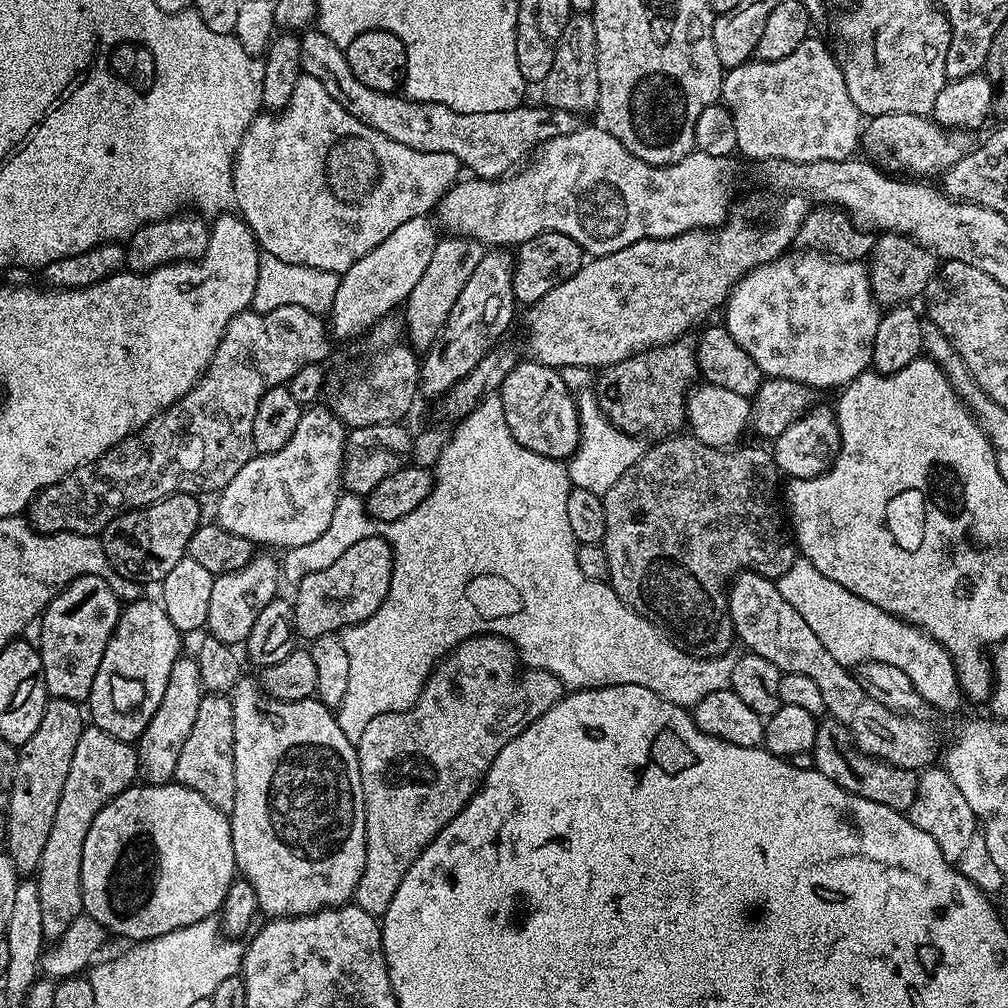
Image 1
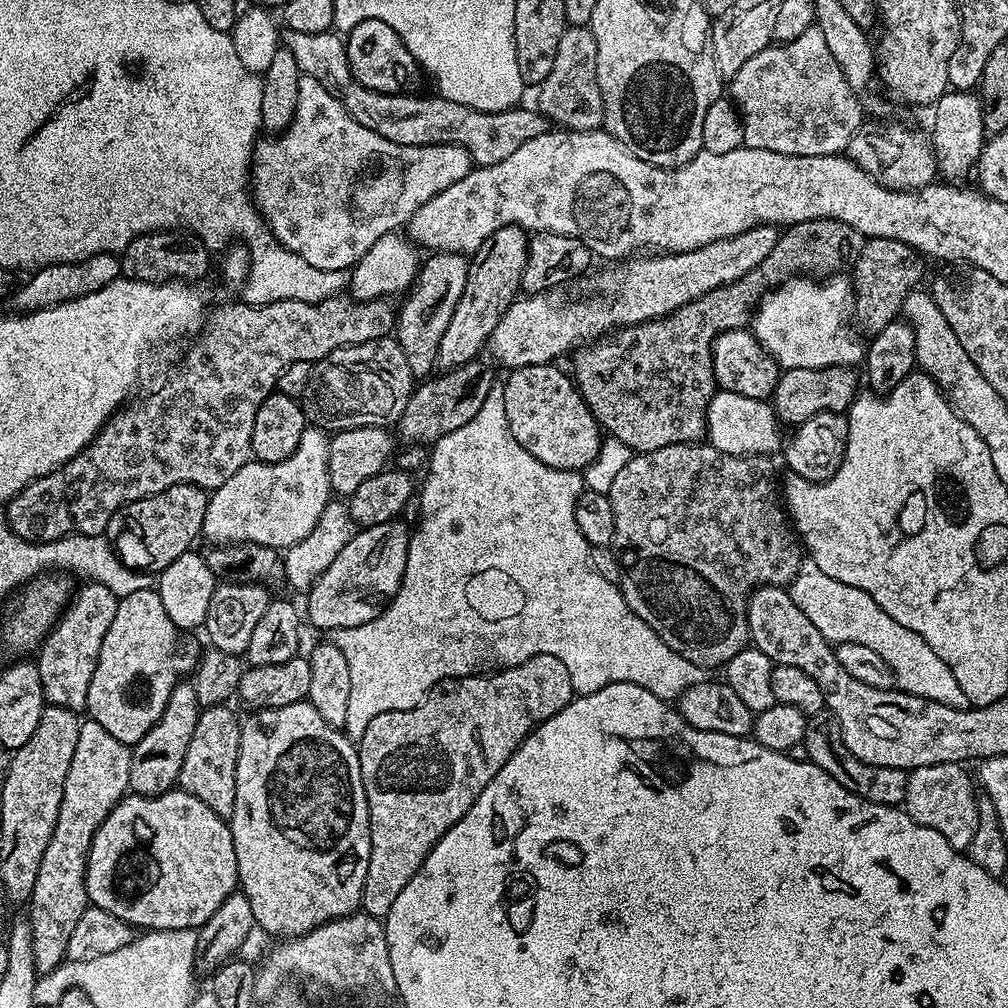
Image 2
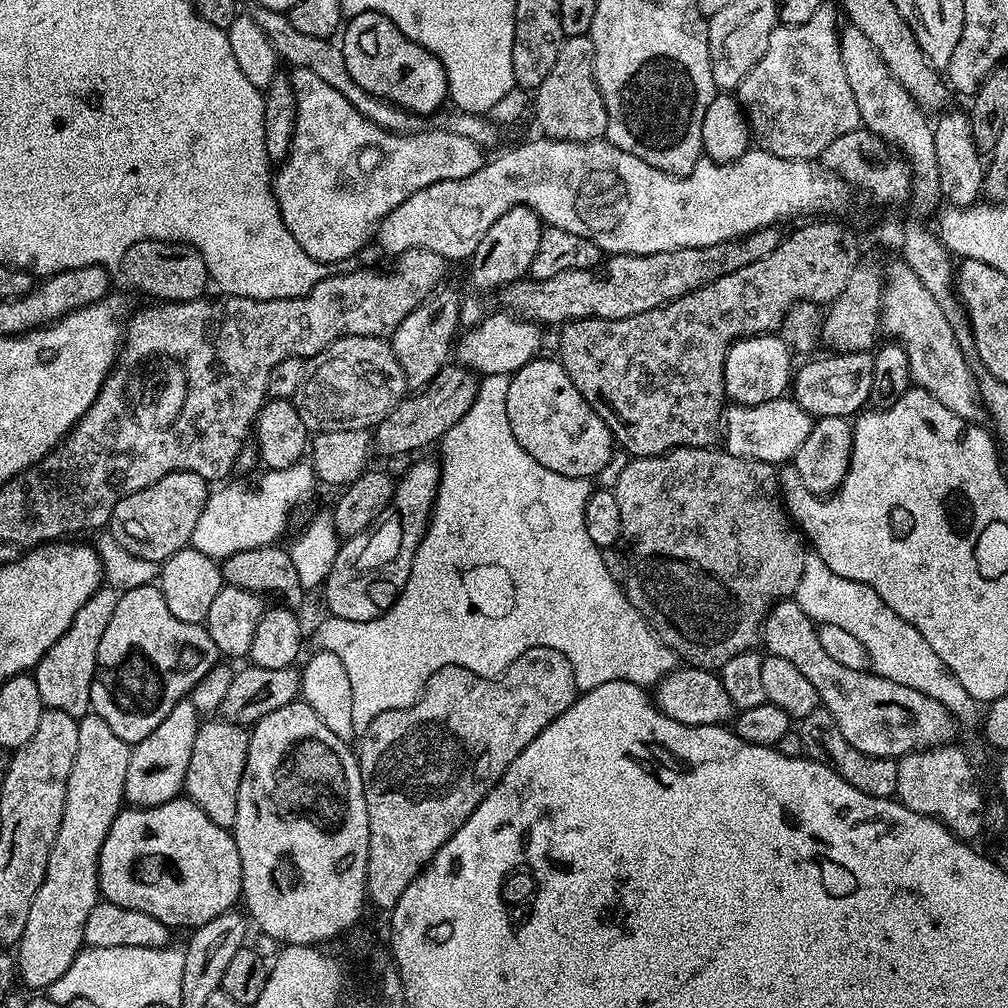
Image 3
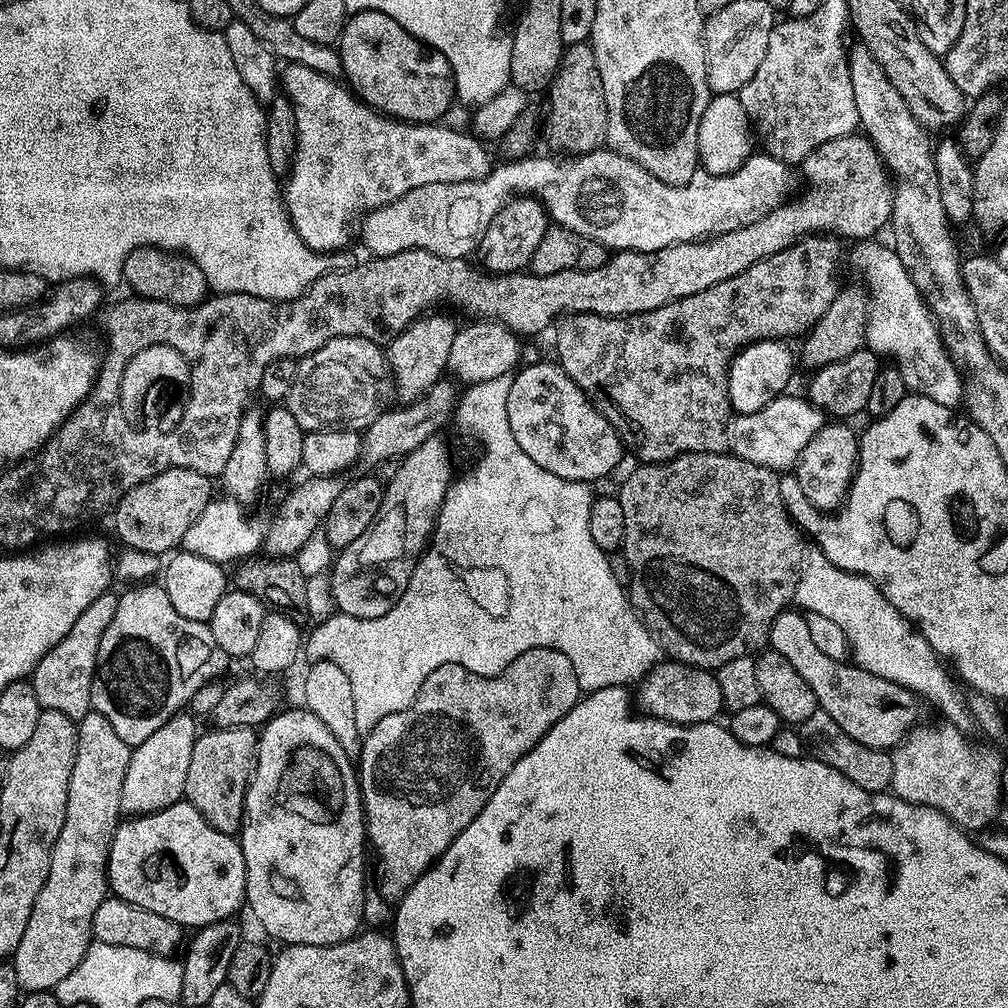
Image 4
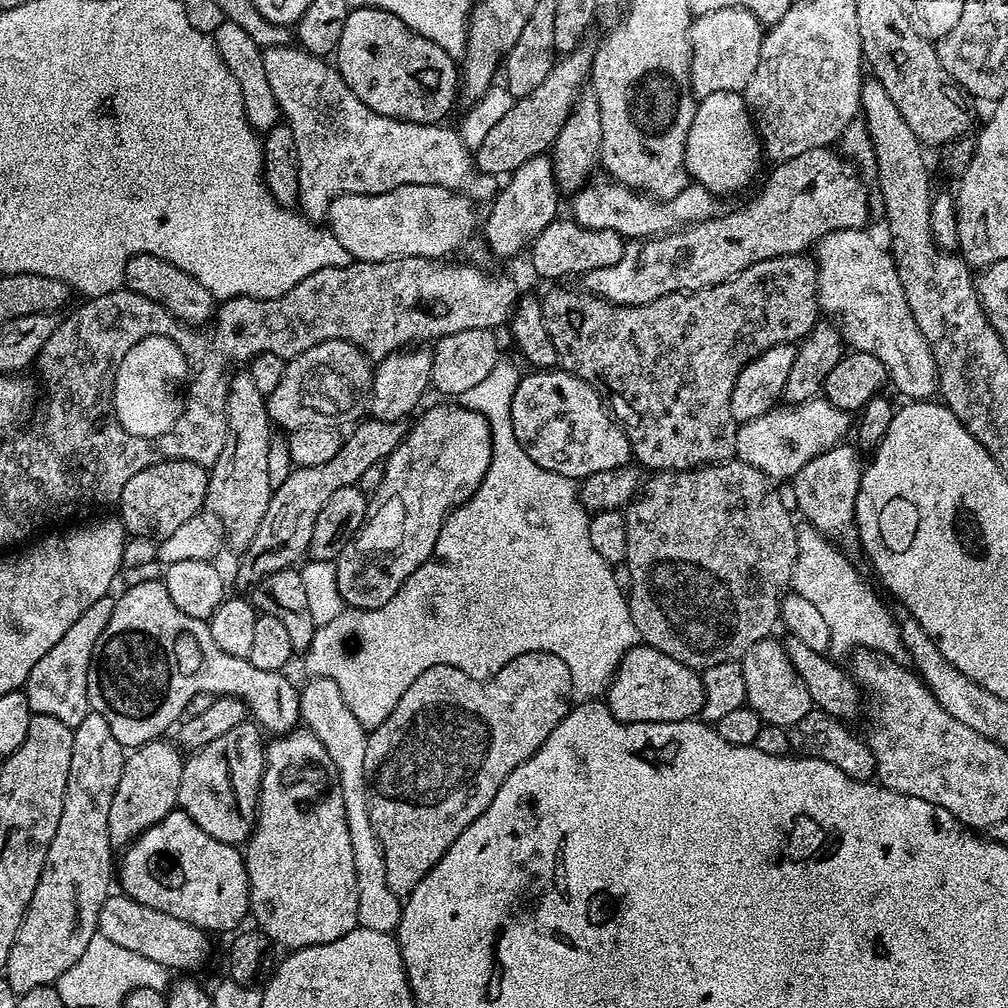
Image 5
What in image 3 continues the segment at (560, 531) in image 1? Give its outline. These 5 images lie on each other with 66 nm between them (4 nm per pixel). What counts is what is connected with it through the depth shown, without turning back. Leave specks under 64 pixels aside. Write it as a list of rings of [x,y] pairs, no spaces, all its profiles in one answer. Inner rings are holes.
[[[490,374],[483,377],[470,410],[466,410],[464,417],[438,442],[440,485],[436,491],[436,501],[432,507],[428,529],[424,532],[422,542],[414,554],[414,562],[410,566],[410,578],[406,578],[406,586],[388,612],[366,622],[352,620],[352,652],[339,652],[338,658],[342,658],[342,666],[346,666],[346,674],[350,674],[350,694],[354,694],[354,730],[357,734],[367,732],[370,722],[374,722],[378,714],[409,708],[415,700],[420,699],[428,679],[438,670],[451,664],[470,670],[476,676],[495,678],[505,672],[518,657],[526,654],[526,650],[549,648],[566,654],[574,670],[574,682],[580,690],[597,688],[606,682],[619,680],[641,686],[655,686],[677,667],[676,653],[671,652],[662,641],[656,639],[648,623],[641,618],[640,612],[628,601],[621,581],[619,584],[612,577],[612,572],[604,561],[605,553],[591,540],[584,525],[587,500],[594,491],[593,481],[589,478],[570,478],[554,474],[554,470],[546,470],[546,466],[534,462],[534,458],[530,458],[530,454],[526,454],[526,450],[518,446],[510,430],[510,418],[506,418],[506,390],[510,390],[510,377],[506,374]]]

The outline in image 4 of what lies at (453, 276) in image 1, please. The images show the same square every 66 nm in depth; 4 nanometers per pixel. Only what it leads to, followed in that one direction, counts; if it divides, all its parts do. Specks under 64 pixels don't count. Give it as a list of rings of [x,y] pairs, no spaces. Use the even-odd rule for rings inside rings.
[[[428,314],[416,320],[406,331],[398,334],[386,345],[394,396],[400,399],[397,401],[401,405],[413,404],[415,400],[426,395],[442,378],[442,370],[447,369],[450,346],[454,346],[458,324],[448,316],[432,315],[436,314]]]

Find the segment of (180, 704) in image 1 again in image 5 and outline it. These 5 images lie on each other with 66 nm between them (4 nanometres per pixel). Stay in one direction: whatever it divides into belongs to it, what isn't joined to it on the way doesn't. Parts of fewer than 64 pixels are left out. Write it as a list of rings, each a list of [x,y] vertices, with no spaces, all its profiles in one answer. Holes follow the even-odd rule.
[[[164,738],[152,740],[127,753],[118,790],[114,790],[114,802],[110,802],[110,842],[113,849],[127,848],[177,807],[185,757],[175,743],[167,744],[166,741]]]

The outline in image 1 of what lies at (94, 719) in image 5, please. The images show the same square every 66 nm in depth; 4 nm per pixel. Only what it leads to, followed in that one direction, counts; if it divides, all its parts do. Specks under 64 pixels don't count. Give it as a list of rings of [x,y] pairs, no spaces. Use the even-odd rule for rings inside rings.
[[[95,726],[85,727],[78,738],[78,746],[74,746],[70,774],[66,774],[66,786],[62,786],[62,798],[58,798],[54,826],[50,826],[50,838],[46,838],[46,850],[42,850],[40,867],[34,876],[42,908],[42,930],[49,941],[59,940],[62,934],[66,934],[70,922],[84,911],[80,889],[82,846],[86,846],[90,822],[98,818],[102,806],[137,783],[139,771],[140,757],[129,741],[114,738]]]

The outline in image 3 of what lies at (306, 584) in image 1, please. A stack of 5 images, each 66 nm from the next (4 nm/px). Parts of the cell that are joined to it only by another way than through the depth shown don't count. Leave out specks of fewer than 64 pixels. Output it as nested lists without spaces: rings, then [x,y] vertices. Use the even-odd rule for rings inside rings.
[[[435,459],[412,462],[404,476],[397,479],[392,493],[392,503],[384,515],[376,521],[368,531],[345,539],[336,549],[336,557],[322,585],[324,604],[331,615],[343,620],[366,622],[378,618],[394,606],[400,592],[406,586],[406,578],[410,578],[410,566],[414,562],[414,554],[422,542],[428,522],[432,518],[432,507],[436,501],[436,491],[440,485],[440,465]]]

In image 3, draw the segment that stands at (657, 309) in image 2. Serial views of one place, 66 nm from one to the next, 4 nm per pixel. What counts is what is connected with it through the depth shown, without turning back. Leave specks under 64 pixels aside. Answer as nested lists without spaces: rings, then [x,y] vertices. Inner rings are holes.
[[[499,310],[485,315],[479,324],[469,327],[468,332],[459,337],[454,348],[454,356],[469,372],[475,372],[481,377],[490,374],[506,374],[511,377],[513,372],[526,366],[531,360],[537,359],[540,348],[540,332],[531,320],[525,320],[508,310]]]

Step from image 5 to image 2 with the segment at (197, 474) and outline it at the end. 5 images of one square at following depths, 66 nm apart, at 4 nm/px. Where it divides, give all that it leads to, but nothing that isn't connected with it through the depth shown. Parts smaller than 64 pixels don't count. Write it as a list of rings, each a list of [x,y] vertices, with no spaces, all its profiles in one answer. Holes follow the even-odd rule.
[[[175,484],[162,494],[130,502],[110,518],[107,537],[120,555],[120,561],[137,572],[158,574],[174,558],[189,551],[196,539],[201,539],[206,518],[209,493],[193,484]]]

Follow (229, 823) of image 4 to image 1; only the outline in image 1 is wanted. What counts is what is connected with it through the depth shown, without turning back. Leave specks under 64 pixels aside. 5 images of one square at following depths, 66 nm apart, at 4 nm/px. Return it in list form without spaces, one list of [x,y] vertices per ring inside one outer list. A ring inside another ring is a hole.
[[[206,694],[202,698],[202,702],[198,702],[198,714],[194,718],[194,727],[190,730],[190,735],[186,737],[186,742],[182,742],[182,754],[178,754],[178,766],[176,767],[174,780],[175,783],[202,794],[202,798],[206,798],[206,802],[210,802],[210,806],[214,806],[219,812],[231,814],[234,810],[234,790],[236,789],[236,783],[234,782],[234,710],[232,709],[232,701],[227,695]]]

